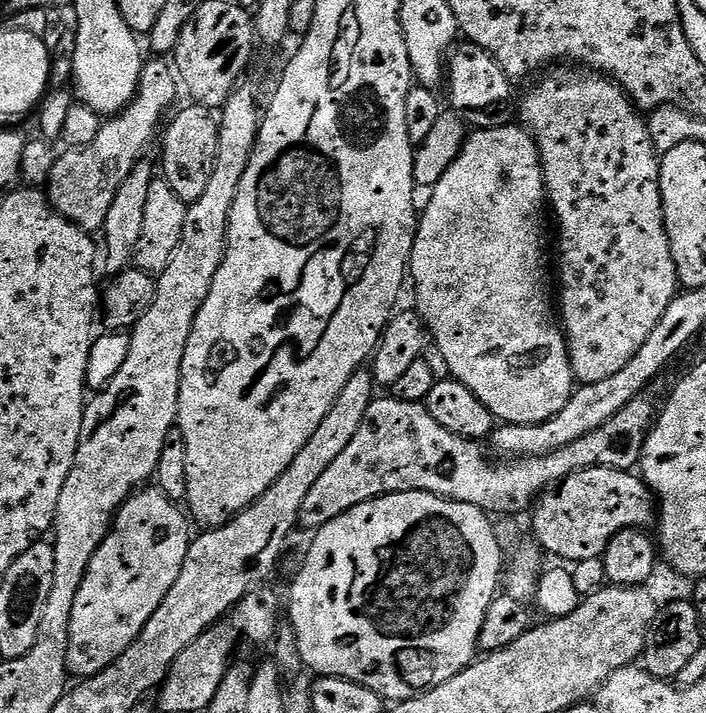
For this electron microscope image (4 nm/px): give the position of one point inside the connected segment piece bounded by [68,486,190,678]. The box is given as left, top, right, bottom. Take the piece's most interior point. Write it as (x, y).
(138, 563)

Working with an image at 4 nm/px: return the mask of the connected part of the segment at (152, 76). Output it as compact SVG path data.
M164 58L149 59L140 75L136 97L122 114L105 119L94 142L84 148L68 148L57 155L56 165L46 185L46 195L53 208L85 232L99 233L118 190L126 178L130 178L134 166L145 159L147 152L144 151L151 146L155 136L157 139L162 121L173 111L176 88L178 76L173 65Z

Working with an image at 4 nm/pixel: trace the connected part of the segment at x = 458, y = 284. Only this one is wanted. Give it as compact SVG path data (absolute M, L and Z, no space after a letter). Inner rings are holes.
M520 126L507 128L478 128L464 141L464 148L454 158L450 170L442 174L438 183L430 189L428 205L423 205L416 226L416 241L412 251L410 280L416 283L418 311L428 325L431 339L440 347L440 356L448 363L453 377L462 381L484 405L492 411L497 421L506 424L537 424L546 422L558 414L572 400L574 377L568 357L568 341L564 329L558 323L554 311L554 296L548 293L548 268L544 265L544 212L546 216L546 193L544 191L544 163L532 133Z

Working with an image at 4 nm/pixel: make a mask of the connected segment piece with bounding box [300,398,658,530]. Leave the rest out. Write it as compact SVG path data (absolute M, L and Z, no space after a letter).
M641 398L618 410L618 414L614 414L614 418L606 422L606 426L586 434L586 438L578 438L578 442L570 442L570 446L562 446L562 450L554 450L549 456L521 456L511 462L491 464L484 457L484 452L480 449L483 447L479 443L464 440L458 434L446 430L446 426L439 424L428 413L423 403L387 399L373 400L370 410L366 410L366 418L362 418L362 426L358 426L358 434L354 434L354 442L350 442L350 446L346 446L346 450L342 450L342 454L334 458L334 463L326 469L326 474L322 474L322 478L314 482L310 494L306 494L306 502L302 502L300 511L300 524L303 527L315 530L354 506L395 492L429 492L481 508L489 514L519 517L520 512L527 513L545 492L559 485L570 474L587 468L617 468L623 472L635 469L640 463L648 433L658 415L657 405L652 405L648 398Z

